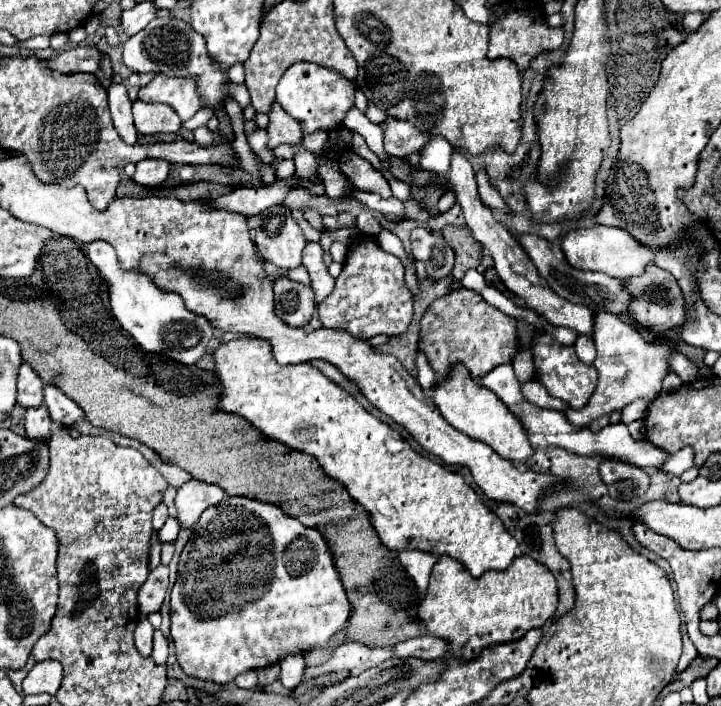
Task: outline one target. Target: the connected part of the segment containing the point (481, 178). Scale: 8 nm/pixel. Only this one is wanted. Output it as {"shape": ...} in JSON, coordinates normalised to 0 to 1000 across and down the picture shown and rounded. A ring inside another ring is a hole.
{"shape":[[[671,241],[663,244],[663,275],[666,275],[669,286],[671,286],[677,295],[691,295],[691,297],[702,300],[702,289],[696,286],[696,280],[691,278],[691,272],[680,263],[680,258],[677,258]]]}

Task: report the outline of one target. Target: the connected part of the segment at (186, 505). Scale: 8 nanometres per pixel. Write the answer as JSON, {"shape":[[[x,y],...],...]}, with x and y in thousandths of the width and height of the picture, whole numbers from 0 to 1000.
{"shape":[[[261,680],[255,688],[250,688],[247,703],[244,703],[244,717],[247,717],[247,739],[250,745],[269,745],[277,734],[277,728],[288,720],[302,714],[313,697],[291,683],[280,680]]]}

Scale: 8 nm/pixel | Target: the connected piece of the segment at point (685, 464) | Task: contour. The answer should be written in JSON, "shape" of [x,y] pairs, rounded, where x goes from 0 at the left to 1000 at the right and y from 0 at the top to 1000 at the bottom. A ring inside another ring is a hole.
{"shape":[[[949,632],[949,637],[940,637],[926,649],[926,654],[918,660],[918,666],[943,674],[960,657],[963,657],[963,637],[960,637],[960,632]]]}

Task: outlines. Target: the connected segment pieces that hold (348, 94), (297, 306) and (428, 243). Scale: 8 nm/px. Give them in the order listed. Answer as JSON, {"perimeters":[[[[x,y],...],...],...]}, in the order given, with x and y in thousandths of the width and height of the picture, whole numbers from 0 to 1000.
{"perimeters":[[[[413,88],[391,105],[383,122],[383,144],[388,144],[388,150],[394,150],[399,161],[405,161],[405,167],[411,167],[413,173],[422,173],[419,181],[424,187],[463,184],[474,176],[477,159],[491,147],[491,125],[494,125],[494,116],[480,113],[463,99],[455,99],[430,88]]],[[[397,391],[380,399],[380,445],[399,462],[424,462],[436,445],[436,433],[433,408]]],[[[583,320],[571,326],[569,343],[571,343],[571,363],[591,374],[596,394],[607,397],[624,388],[630,377],[630,357],[616,340],[616,334]]]]}

